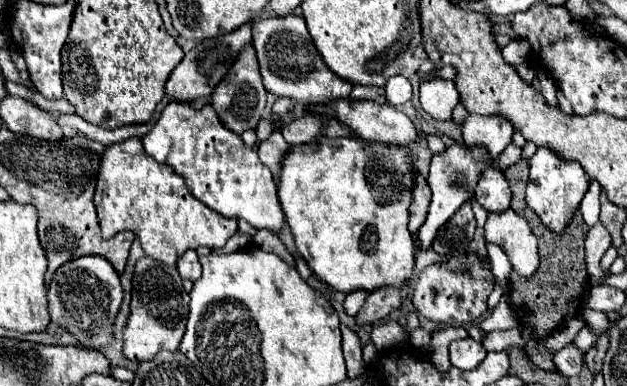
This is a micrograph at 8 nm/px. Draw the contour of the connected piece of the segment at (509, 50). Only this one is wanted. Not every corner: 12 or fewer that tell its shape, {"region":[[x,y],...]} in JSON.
{"region":[[514,39],[502,49],[512,67],[524,63],[530,53],[528,41]]}

